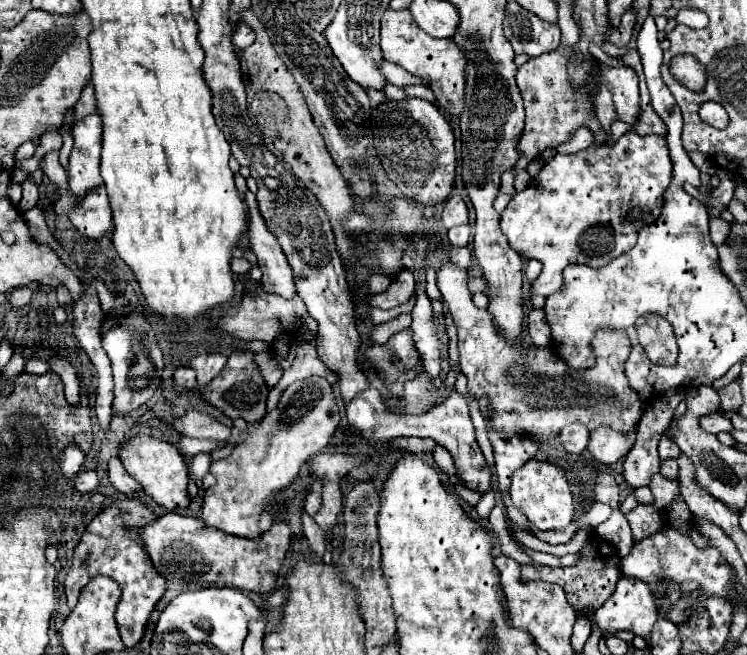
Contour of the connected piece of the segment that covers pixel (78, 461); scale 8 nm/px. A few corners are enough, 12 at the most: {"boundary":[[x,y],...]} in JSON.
{"boundary":[[75,443],[65,447],[63,477],[77,475],[85,459]]}

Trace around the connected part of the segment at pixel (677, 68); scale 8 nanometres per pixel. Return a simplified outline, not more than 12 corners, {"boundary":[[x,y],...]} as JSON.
{"boundary":[[677,55],[671,73],[693,91],[705,85],[705,69],[691,55]]}

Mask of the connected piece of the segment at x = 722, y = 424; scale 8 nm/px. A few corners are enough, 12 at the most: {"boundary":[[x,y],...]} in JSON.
{"boundary":[[721,413],[701,417],[709,433],[731,431],[729,419]]}

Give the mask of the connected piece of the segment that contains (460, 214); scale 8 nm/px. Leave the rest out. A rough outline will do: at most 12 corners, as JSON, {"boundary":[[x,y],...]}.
{"boundary":[[451,195],[441,213],[441,225],[451,229],[465,225],[467,205],[459,195]]}

